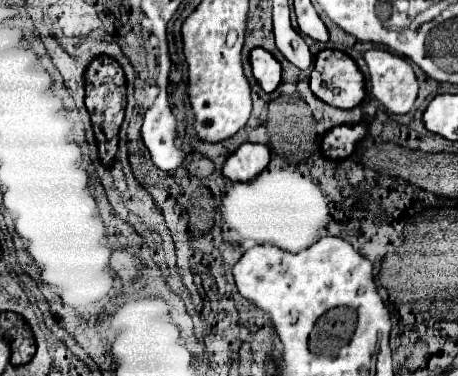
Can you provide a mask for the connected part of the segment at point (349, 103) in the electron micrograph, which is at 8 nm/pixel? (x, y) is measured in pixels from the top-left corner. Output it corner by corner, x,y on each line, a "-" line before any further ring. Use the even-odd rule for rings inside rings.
324,49
316,55
310,89
332,107
352,109
364,99
364,77
346,53

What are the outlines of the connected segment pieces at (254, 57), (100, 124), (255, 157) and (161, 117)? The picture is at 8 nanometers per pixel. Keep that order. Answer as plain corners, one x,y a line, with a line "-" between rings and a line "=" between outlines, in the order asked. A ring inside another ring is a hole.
262,47
252,49
250,53
250,65
252,65
252,73
258,81
258,85
266,91
272,93
278,85
280,85
280,75
282,75
282,67
280,63
274,59
272,53
268,53
=
96,57
86,71
86,109
92,117
92,127
98,143
98,155
104,167
112,167
118,151
118,131
126,109
126,79
122,67
112,57
=
242,143
232,151
222,167
222,173
230,181
250,181
254,179
270,161
270,149
262,143
=
160,91
154,105
144,113
142,141
150,151
154,165
162,171
174,171
184,161
184,153
176,149
176,119
168,105
168,93

